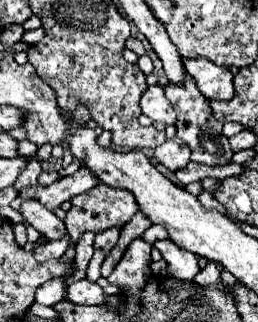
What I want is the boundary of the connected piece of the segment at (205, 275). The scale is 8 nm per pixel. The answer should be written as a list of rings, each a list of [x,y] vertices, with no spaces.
[[[207,262],[205,268],[199,270],[199,274],[193,278],[199,286],[207,286],[207,284],[213,284],[219,280],[219,274],[221,274],[221,266],[217,262]]]

